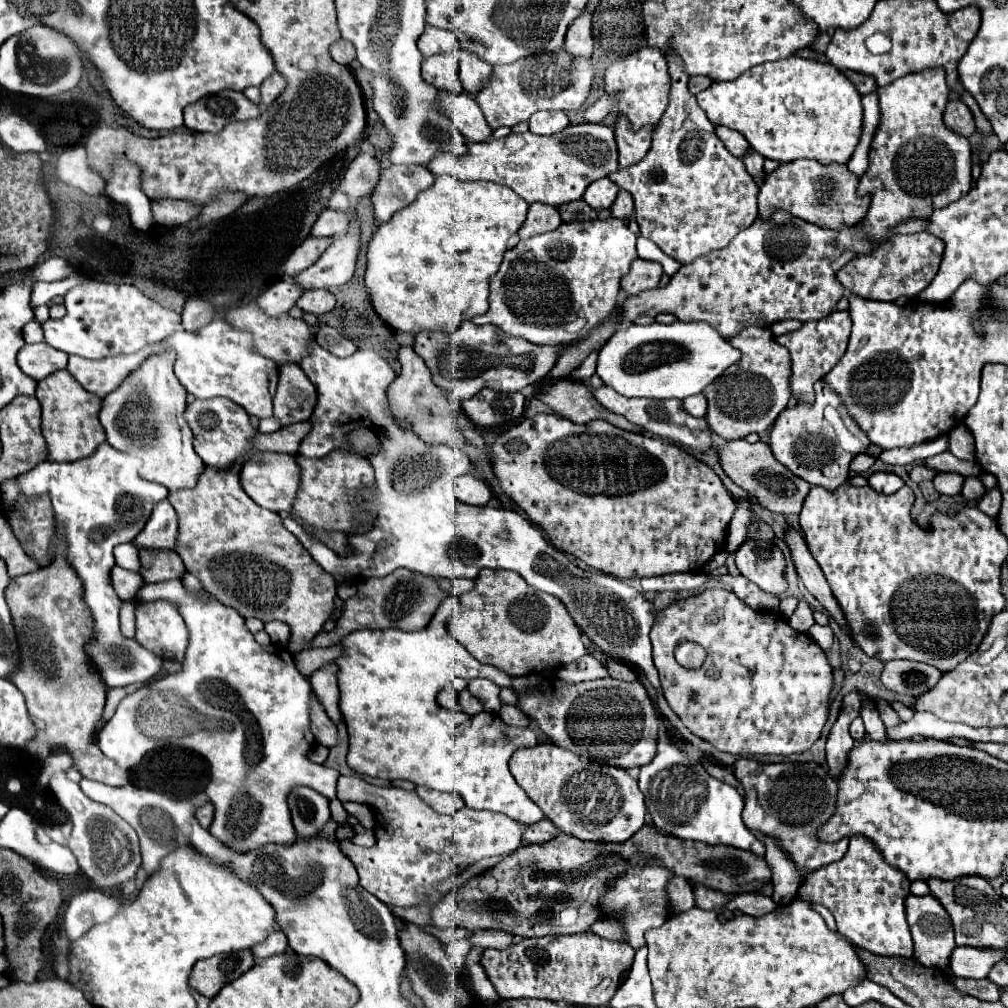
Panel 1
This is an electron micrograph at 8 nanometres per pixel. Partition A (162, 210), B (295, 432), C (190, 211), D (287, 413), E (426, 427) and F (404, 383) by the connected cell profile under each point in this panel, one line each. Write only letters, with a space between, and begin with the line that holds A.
A C
B
D
E F

